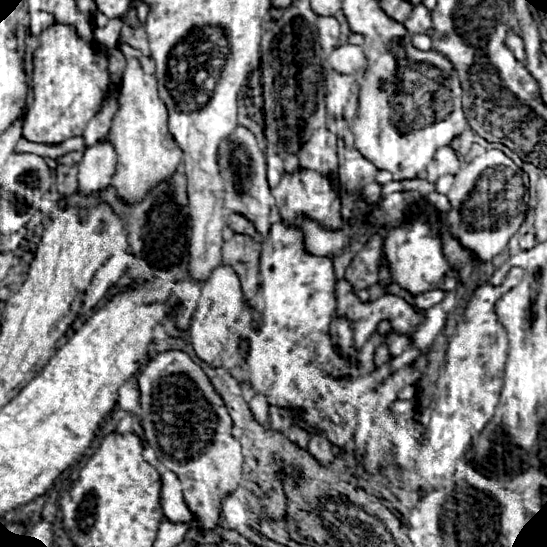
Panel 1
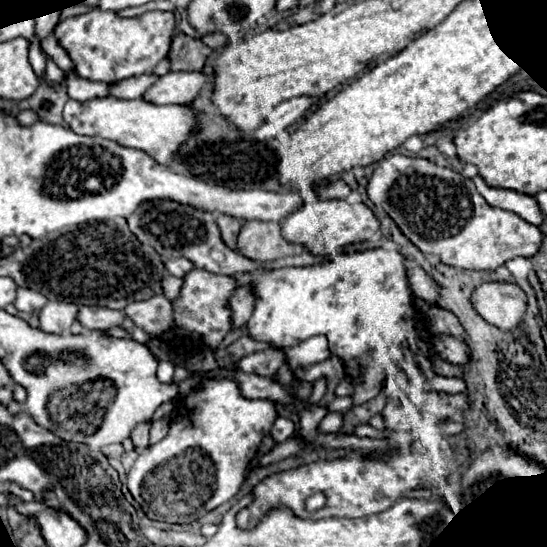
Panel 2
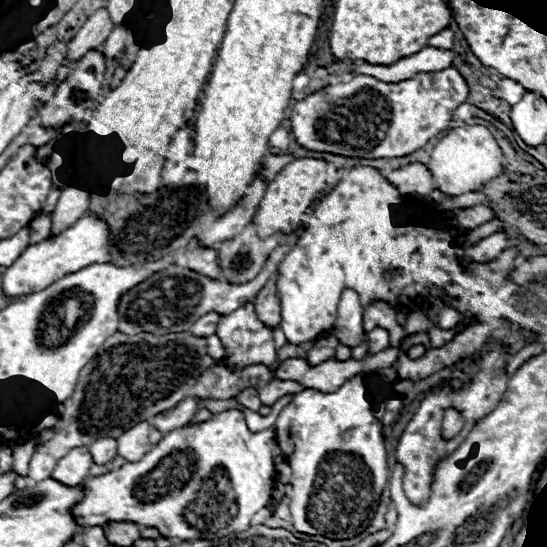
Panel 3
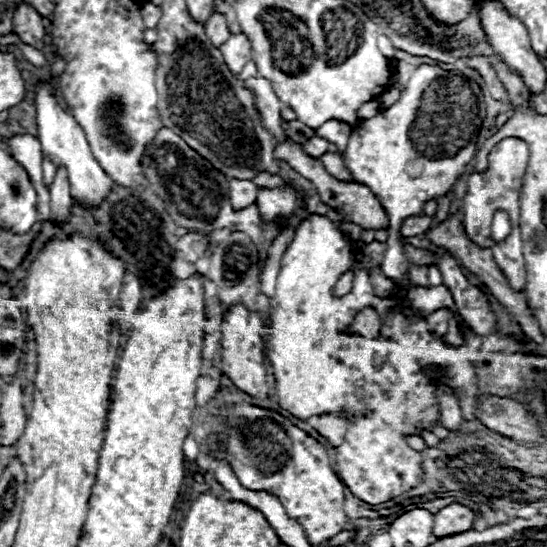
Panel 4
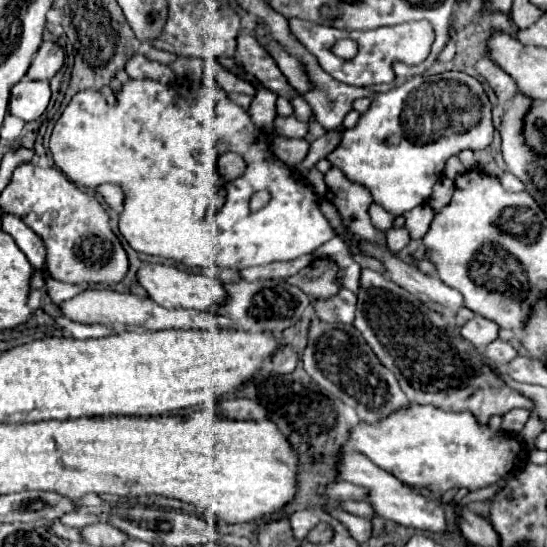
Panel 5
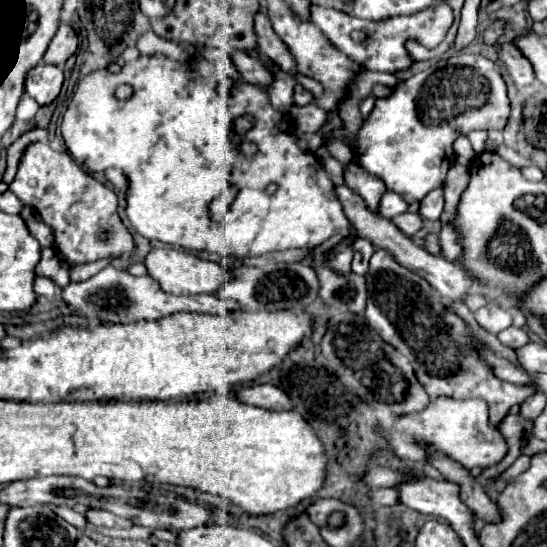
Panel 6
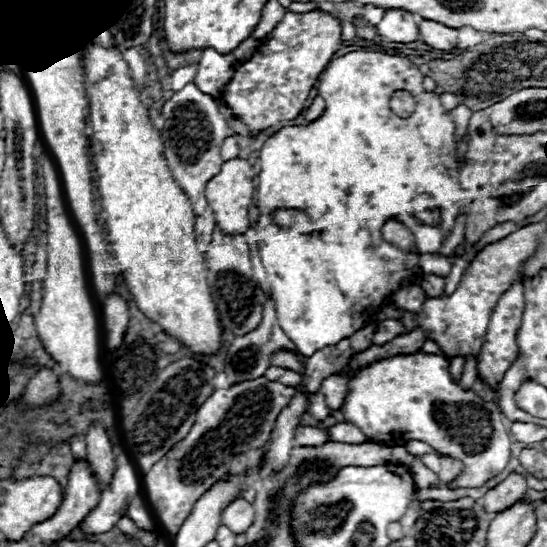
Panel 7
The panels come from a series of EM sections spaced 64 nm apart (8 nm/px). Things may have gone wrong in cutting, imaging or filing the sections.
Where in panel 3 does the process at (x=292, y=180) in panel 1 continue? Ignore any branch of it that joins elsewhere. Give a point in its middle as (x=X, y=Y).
(x=245, y=342)

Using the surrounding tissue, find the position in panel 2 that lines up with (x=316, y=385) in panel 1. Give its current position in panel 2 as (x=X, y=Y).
(x=379, y=330)

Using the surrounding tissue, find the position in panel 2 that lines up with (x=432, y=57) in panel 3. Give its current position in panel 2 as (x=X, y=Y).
(x=534, y=208)

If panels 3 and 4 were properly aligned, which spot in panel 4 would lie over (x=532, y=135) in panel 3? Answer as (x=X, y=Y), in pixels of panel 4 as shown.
(x=417, y=521)

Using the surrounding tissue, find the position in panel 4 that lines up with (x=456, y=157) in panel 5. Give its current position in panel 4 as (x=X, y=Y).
(x=405, y=99)

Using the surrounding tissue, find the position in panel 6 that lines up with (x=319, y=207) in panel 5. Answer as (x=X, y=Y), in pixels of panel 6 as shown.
(x=333, y=193)

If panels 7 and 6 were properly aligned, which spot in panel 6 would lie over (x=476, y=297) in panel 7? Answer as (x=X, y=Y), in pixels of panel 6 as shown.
(x=325, y=57)

